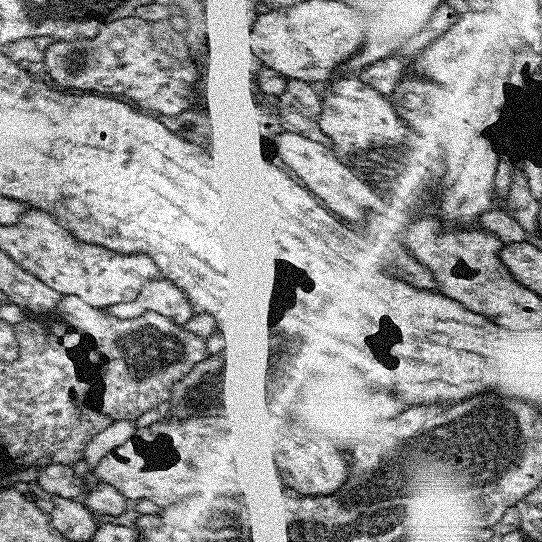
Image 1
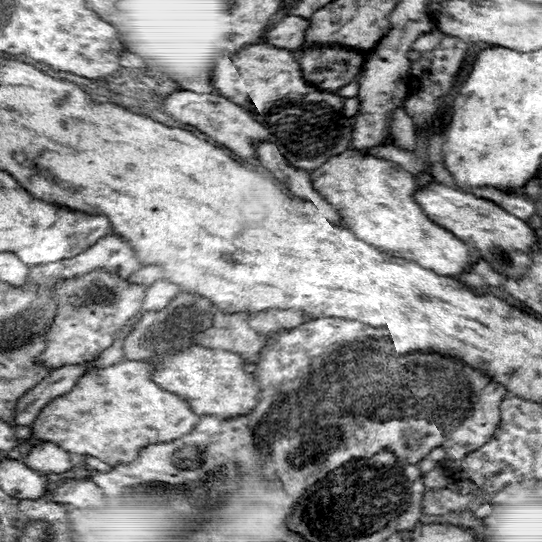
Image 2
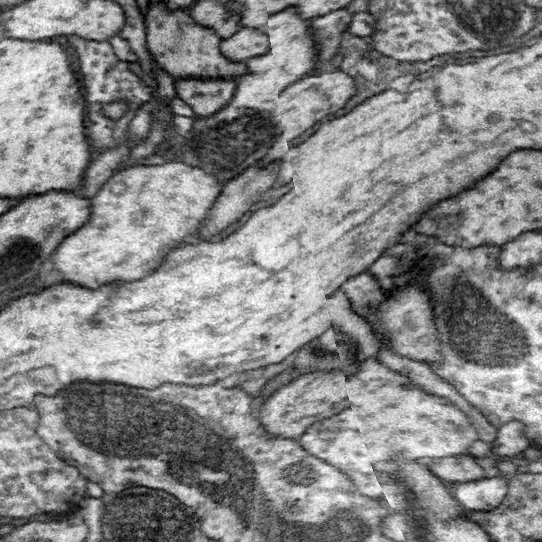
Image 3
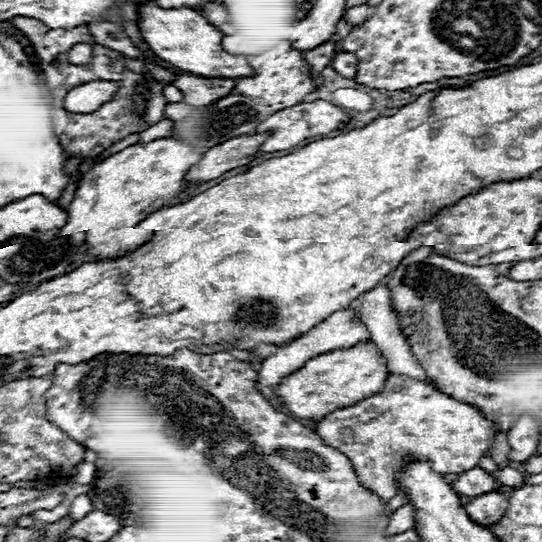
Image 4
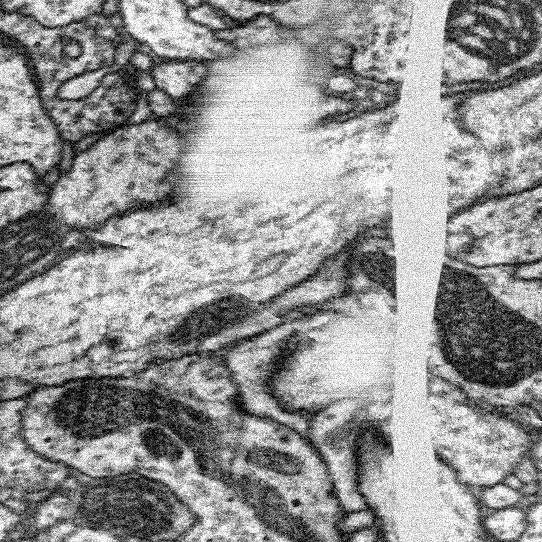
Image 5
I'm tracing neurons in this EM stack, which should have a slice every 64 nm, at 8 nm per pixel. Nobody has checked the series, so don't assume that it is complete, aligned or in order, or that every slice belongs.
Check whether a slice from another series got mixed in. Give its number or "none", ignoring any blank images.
none

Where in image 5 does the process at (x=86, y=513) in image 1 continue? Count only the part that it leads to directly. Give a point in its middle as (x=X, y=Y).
(x=505, y=526)

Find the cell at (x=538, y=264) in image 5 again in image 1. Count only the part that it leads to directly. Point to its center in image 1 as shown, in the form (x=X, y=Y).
(x=140, y=364)

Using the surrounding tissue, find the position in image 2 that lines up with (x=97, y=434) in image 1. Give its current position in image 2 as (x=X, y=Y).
(x=28, y=393)

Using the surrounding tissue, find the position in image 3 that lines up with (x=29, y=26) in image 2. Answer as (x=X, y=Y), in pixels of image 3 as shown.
(x=446, y=19)

